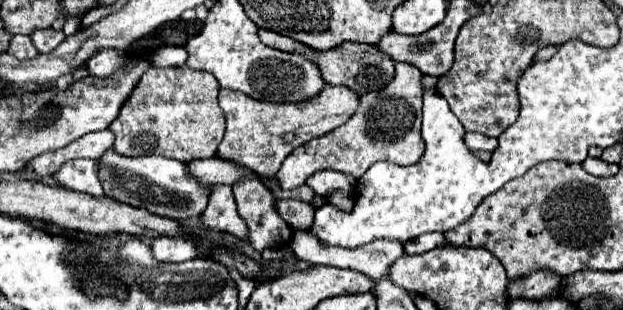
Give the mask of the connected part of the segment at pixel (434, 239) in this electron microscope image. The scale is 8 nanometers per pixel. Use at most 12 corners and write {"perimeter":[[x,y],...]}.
{"perimeter":[[425,233],[405,243],[405,253],[427,253],[447,243],[445,233]]}

